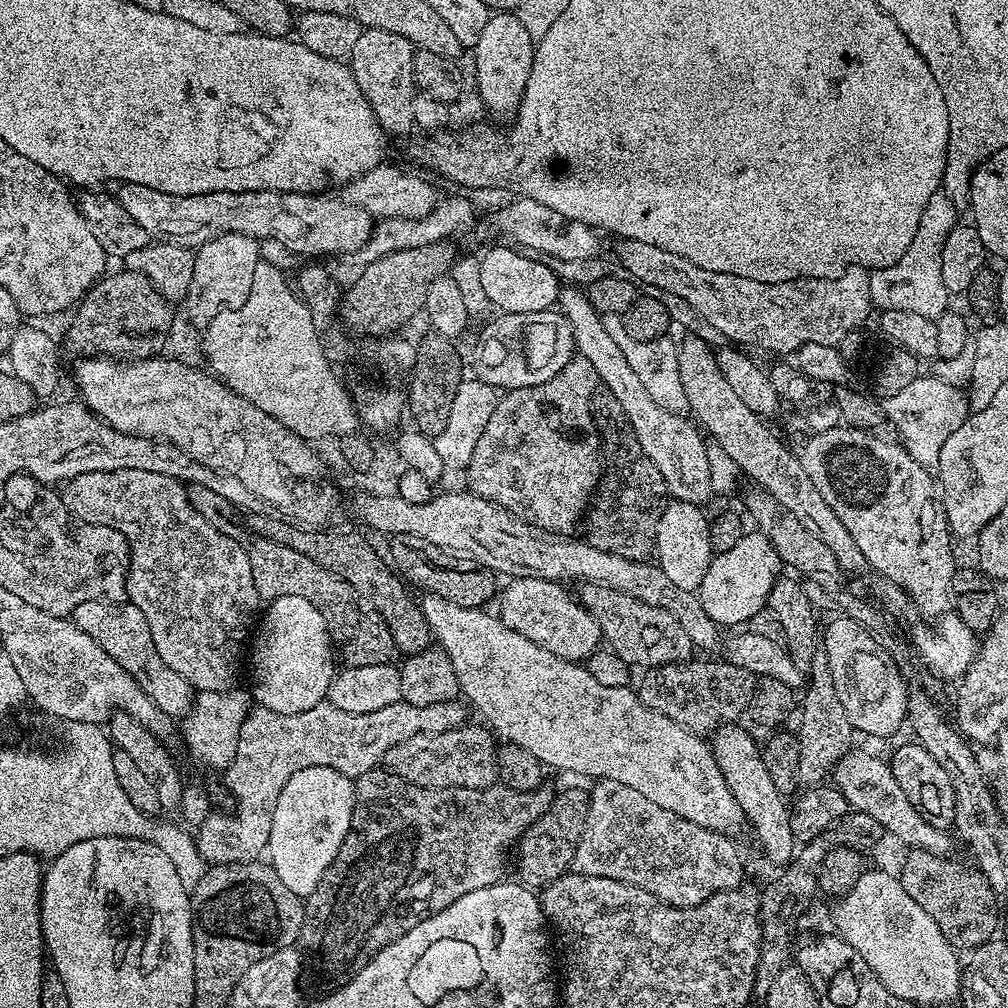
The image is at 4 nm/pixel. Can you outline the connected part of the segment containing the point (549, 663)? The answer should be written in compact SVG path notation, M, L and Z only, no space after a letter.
M431 594L425 595L423 598L425 600L422 600L422 609L428 623L429 633L434 637L435 643L448 653L450 662L454 666L454 674L460 683L460 691L463 699L469 705L472 703L485 716L483 719L486 721L487 727L501 741L522 746L522 750L530 750L530 754L534 754L534 758L538 758L540 763L549 769L561 768L564 772L577 772L580 776L592 776L591 778L595 778L596 780L622 782L622 786L630 786L630 790L638 790L638 794L644 795L645 798L650 798L650 802L662 806L662 810L670 810L674 814L678 814L682 818L686 818L703 828L709 828L715 832L732 834L732 831L740 823L742 825L745 823L746 817L742 806L738 802L738 798L734 798L730 786L726 786L726 778L722 778L722 770L718 766L715 756L712 755L709 741L705 737L698 736L688 728L683 728L678 722L674 722L670 718L647 708L640 701L639 695L631 687L619 688L618 686L600 685L594 679L594 674L590 674L583 663L563 660L554 654L550 654L550 650L542 650L542 646L530 642L530 638L522 638L522 634L518 634L516 630L510 630L510 626L503 624L493 613L491 616L488 610L458 606L446 598Z

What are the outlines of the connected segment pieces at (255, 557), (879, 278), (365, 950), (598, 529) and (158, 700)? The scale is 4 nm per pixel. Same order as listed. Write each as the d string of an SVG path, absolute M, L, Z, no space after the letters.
M247 530L237 531L235 538L246 550L246 558L250 558L250 574L254 574L254 586L261 601L271 602L287 596L306 598L306 602L313 604L318 614L322 614L335 655L344 659L343 667L382 666L397 659L396 643L388 624L375 608L366 606L350 582L338 578L338 574L330 574L330 570L318 566L318 562L310 562L306 554L270 542L270 538L254 536Z
M943 191L935 192L922 210L914 242L894 262L885 268L875 269L870 275L870 298L880 312L886 310L911 310L931 320L937 320L942 313L949 311L950 293L942 286L942 246L946 234L958 223L958 211Z
M380 766L366 770L366 774L355 777L354 787L356 801L352 811L350 830L346 834L334 862L330 862L330 866L326 870L326 874L322 874L318 886L303 901L302 919L304 925L300 931L300 940L306 949L306 956L310 963L304 969L302 980L305 985L313 984L318 990L317 993L320 994L336 992L342 986L346 986L355 978L358 970L362 970L362 966L366 966L372 961L383 948L390 946L390 942L394 942L398 938L402 938L402 934L414 930L414 926L418 926L418 922L426 922L426 918L446 910L446 906L458 902L458 898L462 898L466 894L474 894L474 890L482 890L491 884L501 883L505 879L504 867L510 864L510 853L519 845L521 836L527 832L529 826L538 822L538 818L542 818L542 814L546 814L548 807L552 805L554 795L553 789L548 789L548 786L538 787L533 792L519 792L513 788L505 788L499 782L490 785L489 788L423 788L407 784L402 778L398 778Z
M602 383L598 385L592 395L592 416L596 419L598 431L602 437L602 448L606 453L607 467L608 464L612 467L612 480L605 479L603 481L602 495L595 501L594 511L591 513L591 516L593 515L592 533L587 533L586 539L598 550L622 554L622 558L631 560L648 560L656 550L658 522L662 518L665 503L669 499L668 487L662 474L658 472L658 466L654 466L654 462L650 462L646 450L642 450L642 442L638 442L618 398L614 398L614 394L610 394L610 390L606 390L606 386Z
M91 600L82 602L82 606L75 608L70 619L83 632L90 634L90 638L94 638L94 642L98 642L98 646L102 646L102 650L110 654L110 658L117 660L122 670L133 676L138 686L142 686L142 690L154 702L154 706L158 706L158 710L173 718L187 717L192 711L194 703L192 683L182 674L178 674L178 670L166 666L154 644L150 626L146 622L146 614L142 614L138 606L131 602L111 604L108 600Z

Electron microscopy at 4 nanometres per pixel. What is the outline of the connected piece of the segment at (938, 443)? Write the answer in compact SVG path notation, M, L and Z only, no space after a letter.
M927 374L917 376L909 386L895 396L883 399L884 417L896 428L897 437L919 465L934 470L940 465L942 446L969 416L968 397L959 387Z

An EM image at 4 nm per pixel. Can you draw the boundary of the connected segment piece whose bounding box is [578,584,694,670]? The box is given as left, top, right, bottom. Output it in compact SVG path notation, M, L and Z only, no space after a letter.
M584 584L581 589L578 592L580 603L598 622L603 643L614 654L618 654L622 662L635 667L637 664L640 670L647 670L667 664L683 664L693 659L690 637L674 614L658 606L650 606L638 598L624 596L613 588L604 588L601 584Z

